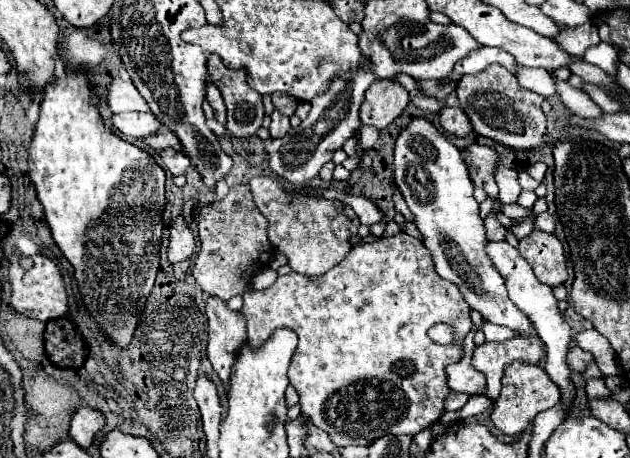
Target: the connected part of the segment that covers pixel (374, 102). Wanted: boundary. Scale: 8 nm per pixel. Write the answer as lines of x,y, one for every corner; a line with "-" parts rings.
375,80
361,104
361,124
387,128
409,104
409,92
395,80

